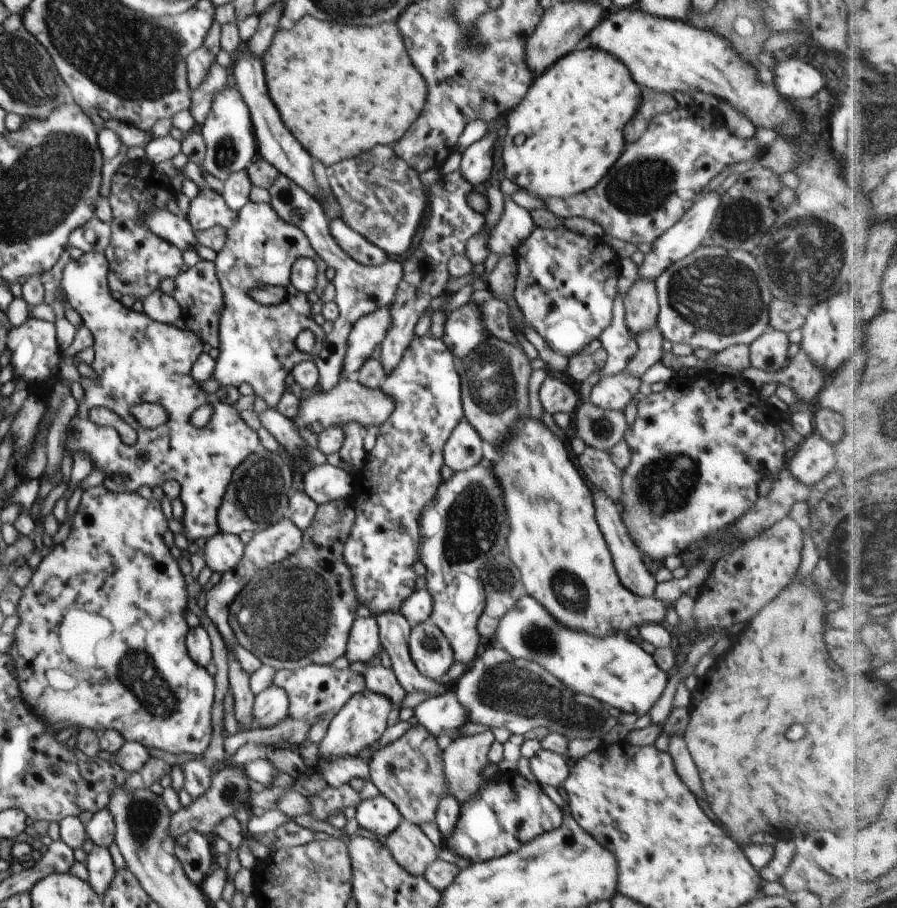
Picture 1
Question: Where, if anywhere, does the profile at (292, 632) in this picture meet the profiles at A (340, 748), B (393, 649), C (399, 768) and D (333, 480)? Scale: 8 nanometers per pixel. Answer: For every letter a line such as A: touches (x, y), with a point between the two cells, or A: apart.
A: apart
B: apart
C: apart
D: touches (334, 500)

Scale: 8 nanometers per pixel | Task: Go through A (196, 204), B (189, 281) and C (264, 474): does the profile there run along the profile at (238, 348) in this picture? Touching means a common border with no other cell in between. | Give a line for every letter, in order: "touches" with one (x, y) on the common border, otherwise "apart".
A: touches (235, 221)
B: touches (223, 302)
C: apart

